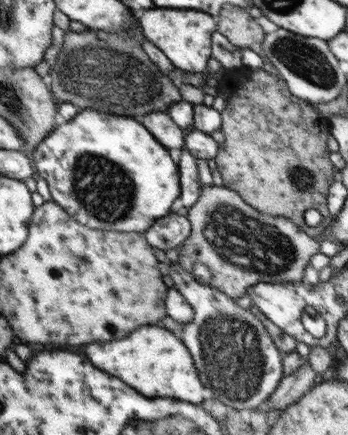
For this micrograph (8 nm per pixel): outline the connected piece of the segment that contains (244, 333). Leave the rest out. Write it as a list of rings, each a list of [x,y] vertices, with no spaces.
[[[170,262],[169,275],[174,287],[193,308],[193,319],[183,325],[183,342],[189,348],[199,380],[213,390],[214,397],[236,410],[259,407],[269,399],[283,376],[282,358],[267,325],[258,319],[251,308],[237,303],[219,289],[200,284],[183,271],[177,262]]]

